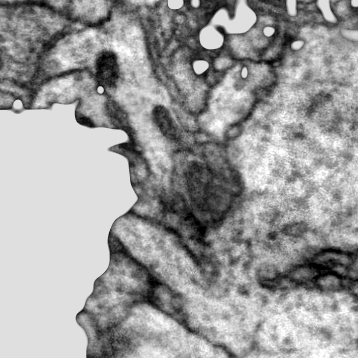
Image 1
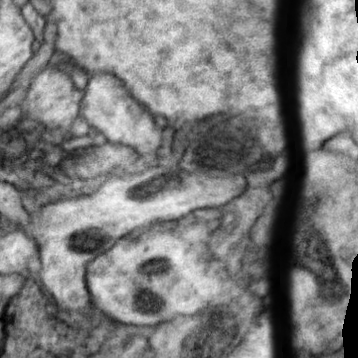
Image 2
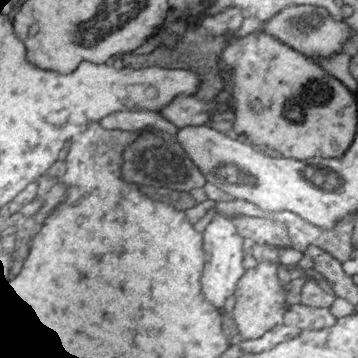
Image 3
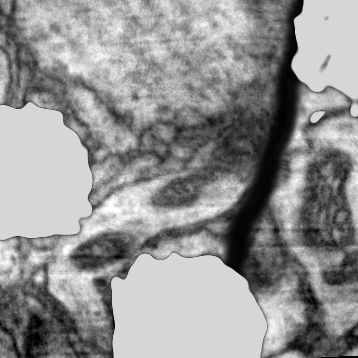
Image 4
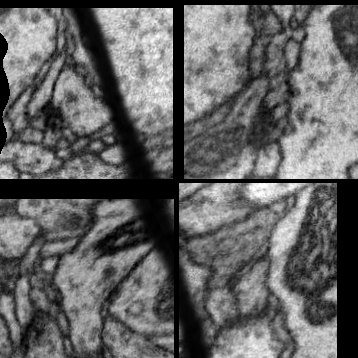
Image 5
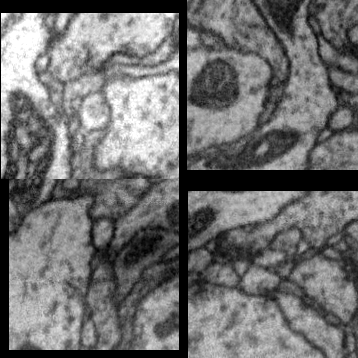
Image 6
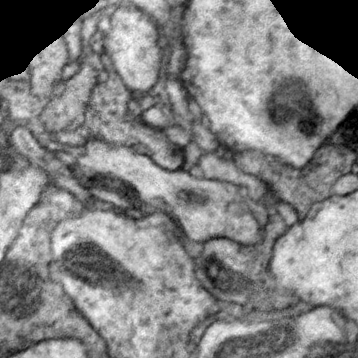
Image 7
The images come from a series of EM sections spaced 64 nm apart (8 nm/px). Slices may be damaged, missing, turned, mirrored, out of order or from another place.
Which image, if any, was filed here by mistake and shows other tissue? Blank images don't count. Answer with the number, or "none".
none

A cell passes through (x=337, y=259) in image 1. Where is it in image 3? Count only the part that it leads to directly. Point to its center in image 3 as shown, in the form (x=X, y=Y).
(x=52, y=199)

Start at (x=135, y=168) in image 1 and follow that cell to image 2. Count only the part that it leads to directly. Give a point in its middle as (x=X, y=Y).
(x=208, y=216)

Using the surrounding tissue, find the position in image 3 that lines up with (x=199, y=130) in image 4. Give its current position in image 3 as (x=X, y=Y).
(x=168, y=202)

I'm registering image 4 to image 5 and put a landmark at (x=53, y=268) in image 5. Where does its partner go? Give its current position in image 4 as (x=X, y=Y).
(x=42, y=278)

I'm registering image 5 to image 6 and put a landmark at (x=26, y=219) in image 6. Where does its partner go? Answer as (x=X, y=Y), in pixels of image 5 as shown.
(x=348, y=171)

